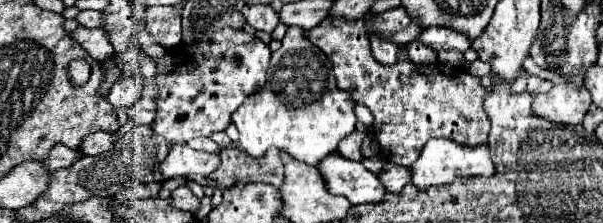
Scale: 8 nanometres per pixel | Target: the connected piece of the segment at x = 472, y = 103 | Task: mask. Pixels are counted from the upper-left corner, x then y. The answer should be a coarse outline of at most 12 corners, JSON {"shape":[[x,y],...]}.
{"shape":[[360,21],[306,37],[338,89],[374,115],[386,161],[426,141],[488,141],[486,89],[460,67],[386,69]]}

